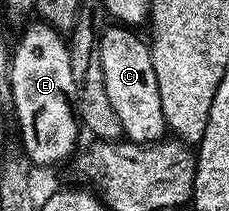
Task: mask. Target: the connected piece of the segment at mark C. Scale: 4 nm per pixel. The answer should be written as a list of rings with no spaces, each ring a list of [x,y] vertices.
[[[110,24],[98,36],[100,48],[100,68],[104,68],[104,84],[108,91],[108,101],[120,120],[123,135],[129,141],[139,144],[161,142],[167,137],[168,127],[164,120],[164,108],[160,105],[160,84],[156,84],[156,68],[152,64],[150,48],[131,27]]]

